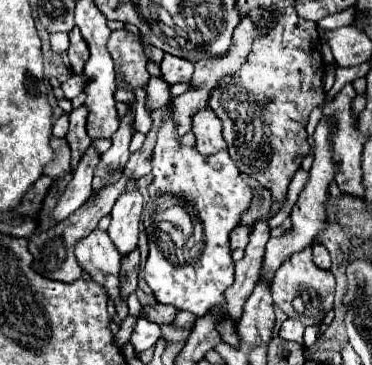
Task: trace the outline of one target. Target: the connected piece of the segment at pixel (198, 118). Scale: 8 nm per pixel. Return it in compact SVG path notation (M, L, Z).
M211 109L199 111L193 117L193 129L195 139L197 139L197 151L201 155L215 155L219 151L227 149L227 143L221 135L221 121L217 119L217 115Z

